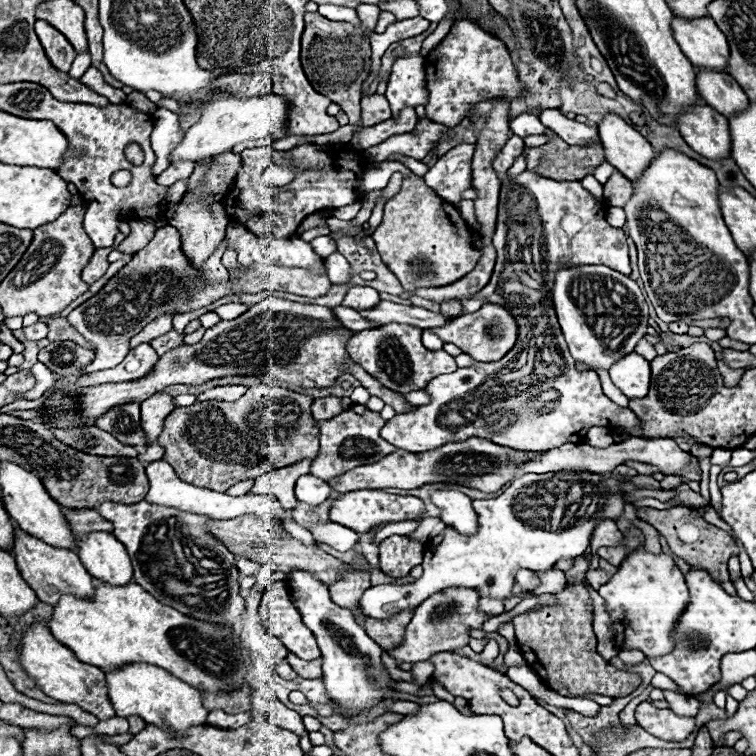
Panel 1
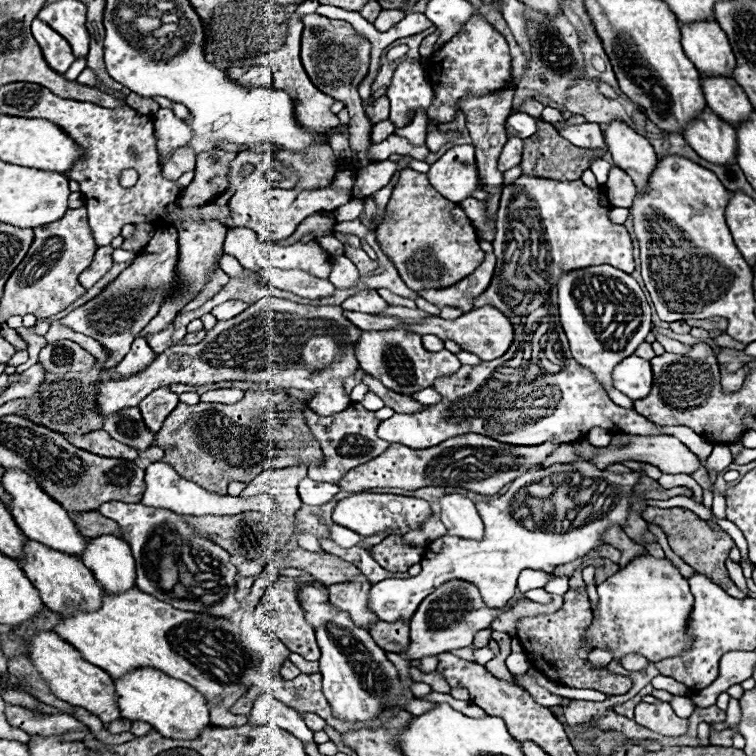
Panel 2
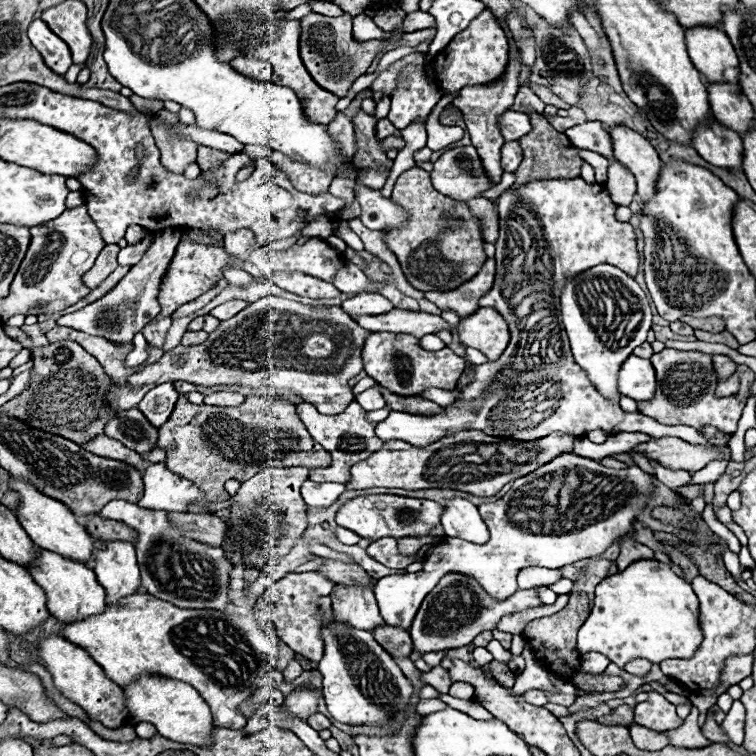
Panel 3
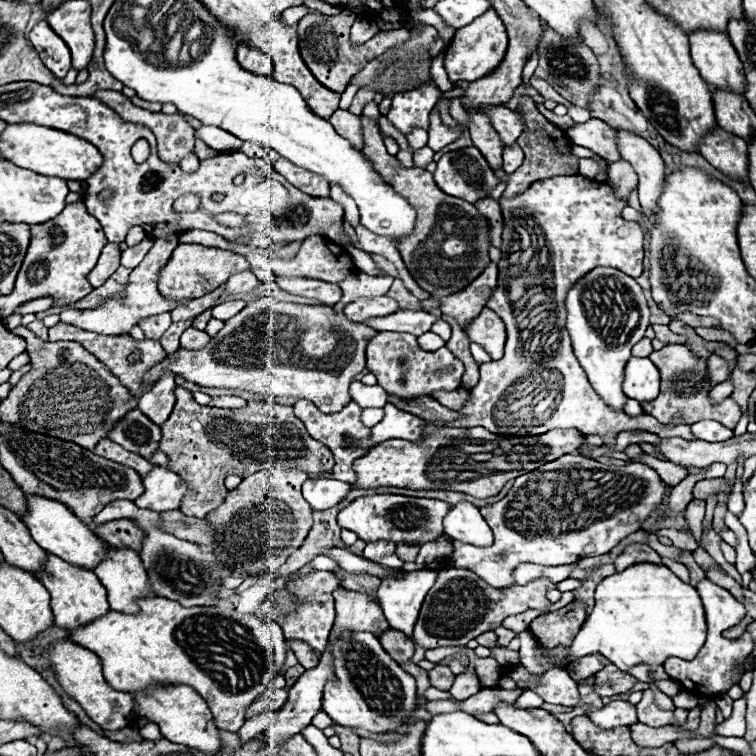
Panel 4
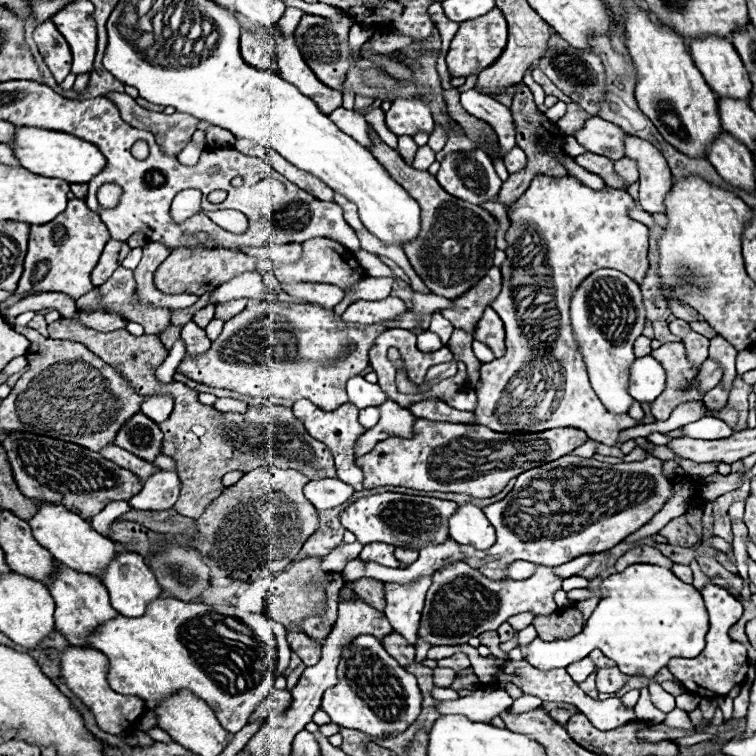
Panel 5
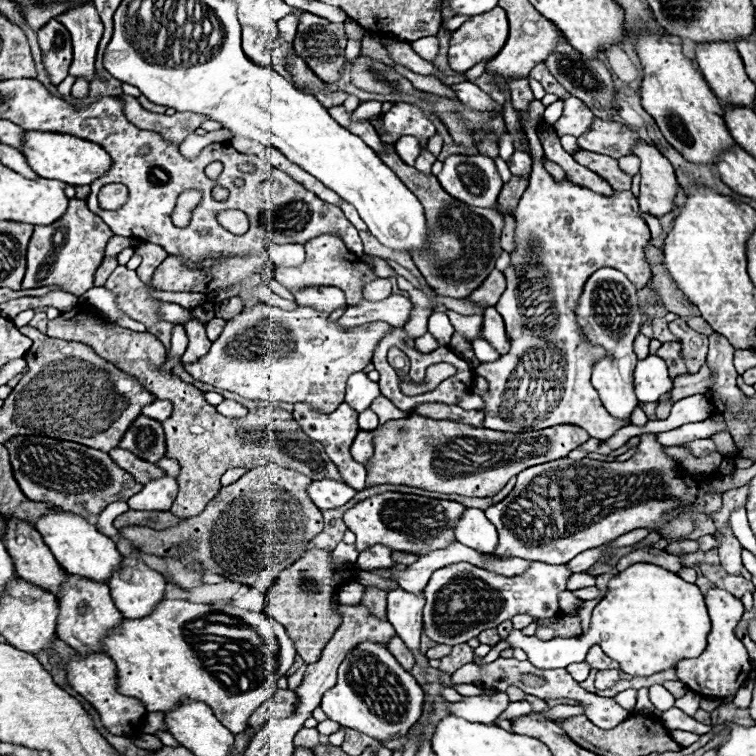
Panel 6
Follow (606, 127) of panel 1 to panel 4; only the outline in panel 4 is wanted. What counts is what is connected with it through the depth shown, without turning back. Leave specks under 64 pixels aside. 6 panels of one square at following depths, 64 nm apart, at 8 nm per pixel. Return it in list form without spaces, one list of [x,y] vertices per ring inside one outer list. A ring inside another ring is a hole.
[[[618,130],[618,150],[620,156],[634,166],[640,178],[638,196],[642,210],[646,212],[656,210],[658,198],[664,192],[664,182],[666,182],[666,166],[658,150],[642,136],[636,136],[626,130]]]

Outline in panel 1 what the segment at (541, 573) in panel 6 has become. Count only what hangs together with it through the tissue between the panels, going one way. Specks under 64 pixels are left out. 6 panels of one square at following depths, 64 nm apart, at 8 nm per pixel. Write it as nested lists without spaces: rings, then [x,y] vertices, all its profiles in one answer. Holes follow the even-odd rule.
[[[444,588],[442,592],[432,594],[414,610],[412,622],[406,626],[404,642],[394,650],[388,650],[388,654],[400,662],[416,664],[428,660],[436,652],[452,652],[466,646],[470,642],[470,630],[480,628],[490,618],[486,612],[478,610],[478,600],[480,596],[474,588]]]

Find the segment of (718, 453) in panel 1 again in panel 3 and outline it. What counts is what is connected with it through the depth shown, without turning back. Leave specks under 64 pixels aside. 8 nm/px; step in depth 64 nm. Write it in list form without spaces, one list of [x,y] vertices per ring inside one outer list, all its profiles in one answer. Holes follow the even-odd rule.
[[[714,460],[712,464],[708,464],[704,470],[700,470],[700,472],[694,472],[692,474],[692,482],[690,484],[706,484],[706,482],[716,482],[722,474],[724,474],[724,470],[726,470],[726,464],[728,464],[728,460]]]

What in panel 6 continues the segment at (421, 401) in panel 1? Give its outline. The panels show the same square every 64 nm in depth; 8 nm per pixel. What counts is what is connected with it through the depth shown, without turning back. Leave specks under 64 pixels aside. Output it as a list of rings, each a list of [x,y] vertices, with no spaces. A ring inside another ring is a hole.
[[[470,394],[470,396],[466,396],[466,398],[462,398],[464,402],[460,402],[458,406],[462,406],[464,410],[482,410],[486,404],[484,404],[484,400],[482,400],[482,396],[478,396],[478,394]]]

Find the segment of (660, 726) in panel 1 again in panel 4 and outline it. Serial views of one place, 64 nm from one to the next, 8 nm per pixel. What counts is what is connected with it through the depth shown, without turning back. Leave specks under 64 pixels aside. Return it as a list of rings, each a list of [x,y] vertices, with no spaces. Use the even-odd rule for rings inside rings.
[[[644,690],[642,700],[636,704],[636,712],[638,712],[638,722],[642,724],[654,726],[654,728],[672,724],[672,710],[660,710],[654,702],[652,690]]]

